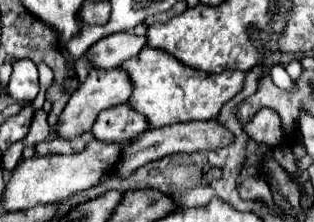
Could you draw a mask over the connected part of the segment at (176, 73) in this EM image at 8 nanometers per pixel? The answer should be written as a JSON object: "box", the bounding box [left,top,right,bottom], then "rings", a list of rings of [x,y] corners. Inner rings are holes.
{"box":[121,48,245,128],"rings":[[[143,48],[139,56],[127,60],[121,66],[131,74],[135,86],[129,102],[137,112],[147,116],[151,128],[169,126],[175,122],[213,120],[219,116],[221,108],[243,90],[245,82],[245,72],[197,72],[197,68],[185,68],[181,60],[173,60],[169,52],[161,52],[159,48]]]}

